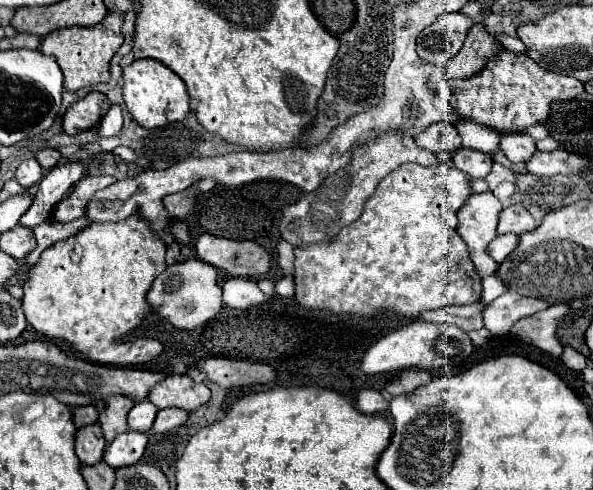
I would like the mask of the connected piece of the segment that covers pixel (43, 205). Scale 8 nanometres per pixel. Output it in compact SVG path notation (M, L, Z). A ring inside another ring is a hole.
M63 162L57 164L55 168L49 170L49 174L41 180L37 194L35 194L35 202L31 204L31 208L21 216L21 224L27 228L35 228L39 224L43 224L53 206L65 196L65 192L87 174L87 166L81 162Z

